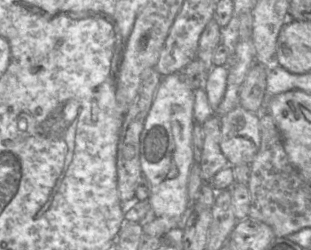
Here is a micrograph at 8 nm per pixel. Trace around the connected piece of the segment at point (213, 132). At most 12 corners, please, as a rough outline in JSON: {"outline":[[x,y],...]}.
{"outline":[[220,118],[202,124],[200,176],[210,183],[228,165],[220,148]]}

